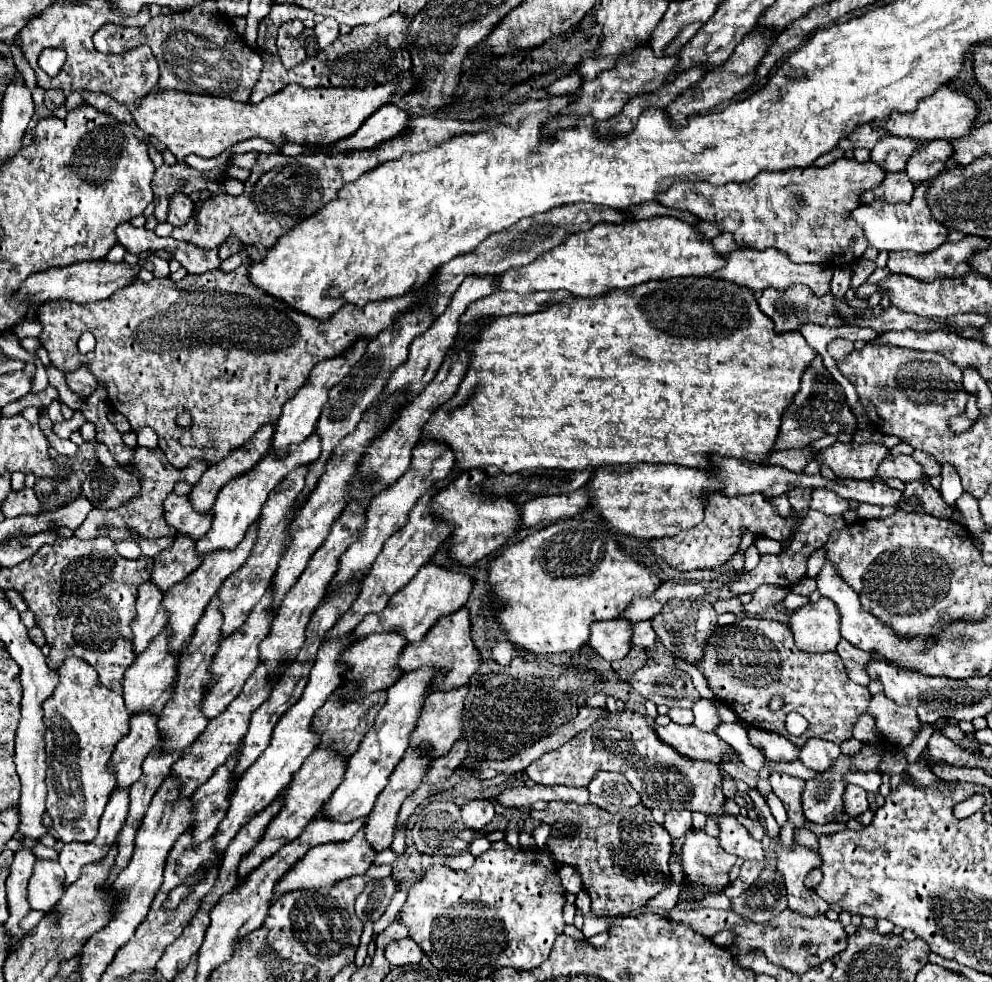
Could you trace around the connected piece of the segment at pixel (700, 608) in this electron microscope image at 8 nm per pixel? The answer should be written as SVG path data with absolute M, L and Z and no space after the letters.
M670 599L662 611L658 615L654 615L652 619L652 627L658 635L658 639L664 643L664 647L676 655L686 659L688 663L694 663L696 659L702 657L702 645L708 641L708 637L712 635L714 627L716 627L716 611L712 607L712 603L708 603L706 599Z

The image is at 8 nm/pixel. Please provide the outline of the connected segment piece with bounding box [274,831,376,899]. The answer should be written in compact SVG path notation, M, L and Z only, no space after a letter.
M358 831L350 841L316 845L310 851L306 851L306 855L276 883L274 899L278 899L284 893L300 891L300 889L320 889L320 887L326 889L326 887L332 887L340 879L346 879L346 877L352 877L352 875L362 875L362 873L368 871L374 857L376 857L376 853L370 847L370 843L366 843L362 831Z

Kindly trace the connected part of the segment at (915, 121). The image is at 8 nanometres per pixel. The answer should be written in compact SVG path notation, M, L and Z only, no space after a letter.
M942 85L934 95L918 101L916 111L910 111L910 113L894 111L894 115L882 119L876 127L884 129L890 135L910 137L910 139L916 139L916 141L958 139L958 137L966 137L970 133L974 117L976 117L976 105L966 95L962 95L960 91L956 91L948 85Z

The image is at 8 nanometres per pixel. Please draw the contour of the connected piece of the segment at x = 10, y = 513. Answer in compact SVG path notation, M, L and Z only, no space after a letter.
M24 487L20 491L12 491L2 503L4 517L18 517L18 515L36 515L40 513L40 503L32 489Z

